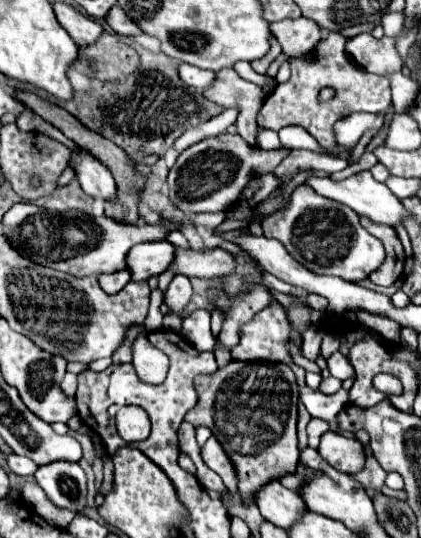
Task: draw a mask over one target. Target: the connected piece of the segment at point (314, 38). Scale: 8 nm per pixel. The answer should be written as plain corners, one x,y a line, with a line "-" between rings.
307,17
277,21
271,29
287,57
301,57
301,53
309,53
309,49
313,49
313,45
317,45
323,37
321,27

